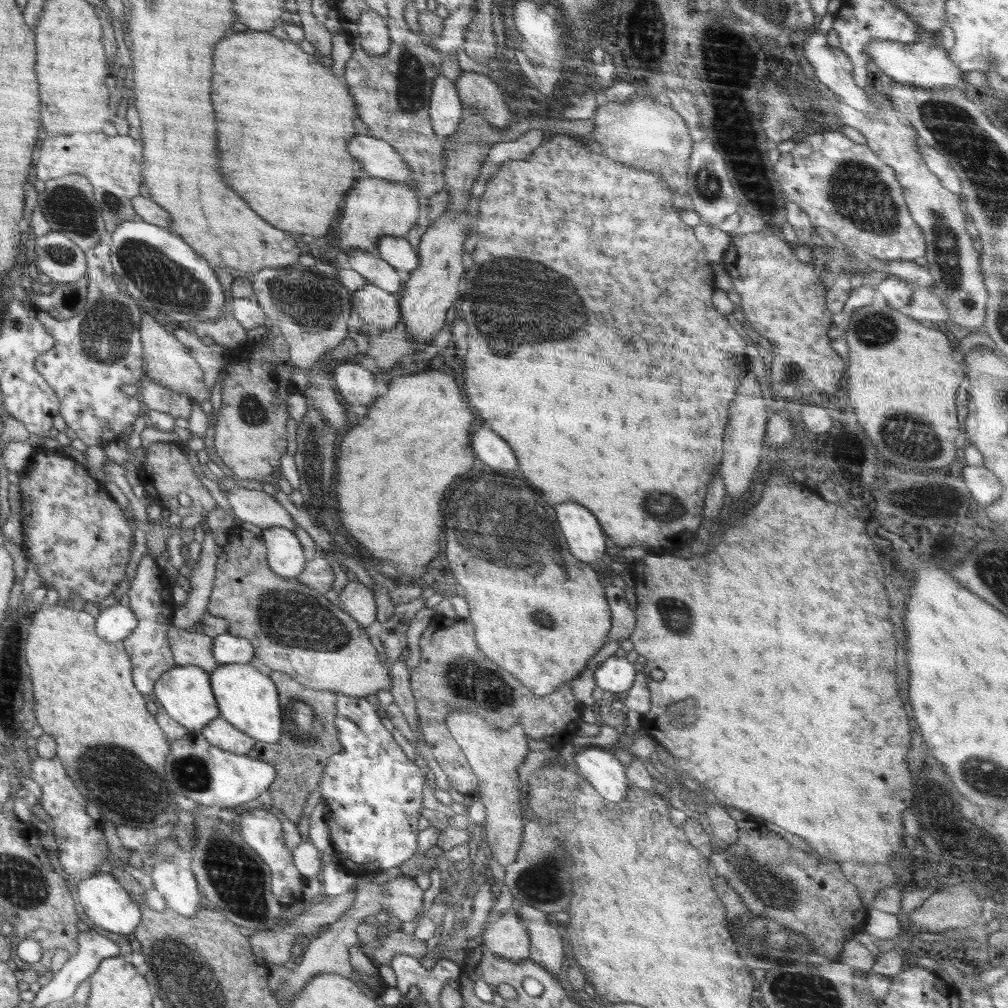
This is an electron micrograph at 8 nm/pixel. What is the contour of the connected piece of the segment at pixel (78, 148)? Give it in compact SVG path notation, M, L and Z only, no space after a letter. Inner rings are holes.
M76 132L50 137L42 142L36 161L36 176L43 181L72 174L85 176L91 182L109 236L119 224L138 216L132 202L144 192L144 164L142 139L134 139L130 135L109 136L103 132Z

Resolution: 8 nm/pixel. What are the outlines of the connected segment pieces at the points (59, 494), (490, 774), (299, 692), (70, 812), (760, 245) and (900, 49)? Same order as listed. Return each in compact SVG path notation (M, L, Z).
M46 448L33 454L32 464L19 477L17 485L22 493L22 530L25 534L22 545L27 558L36 563L38 574L44 579L44 586L47 588L52 585L63 604L69 605L72 602L72 594L78 594L83 603L99 604L102 598L110 596L112 590L120 584L130 560L132 528L122 510L110 496L108 504L92 504L92 500L98 500L102 486L94 478L90 479L86 466L74 462L74 459L56 456Z
M450 712L445 724L477 776L477 792L486 807L485 821L490 824L487 843L491 848L492 859L496 864L506 867L516 860L522 844L523 826L528 819L524 806L525 789L519 789L516 771L529 751L527 736L522 732L523 726L515 724L509 726L508 730L500 730L474 712Z
M272 671L270 677L279 694L282 738L276 744L260 744L256 748L256 756L258 760L264 760L276 768L275 779L268 787L272 806L280 810L284 821L290 820L297 824L301 820L308 796L318 787L328 758L341 751L336 726L338 696L334 691L306 688L282 672Z
M57 756L51 759L37 758L30 765L29 777L38 783L42 790L40 803L46 814L52 818L53 834L58 844L58 860L66 874L76 881L88 880L98 873L100 864L106 860L106 840L96 820L86 812L86 799L67 775L63 761Z
M740 233L722 257L732 288L742 296L742 314L752 330L772 342L771 386L778 403L808 395L835 394L847 366L830 348L833 314L826 307L827 287L812 264L798 262L784 238L762 233Z
M872 40L866 48L869 62L872 62L879 72L879 78L887 82L898 82L906 85L916 85L924 88L956 87L963 89L966 83L965 73L956 68L949 59L949 52L944 47L933 44L900 44L898 42L882 42Z

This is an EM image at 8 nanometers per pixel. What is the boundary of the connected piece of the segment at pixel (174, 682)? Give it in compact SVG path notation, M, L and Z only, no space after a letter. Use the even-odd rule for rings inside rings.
M196 665L178 666L167 670L154 685L153 692L157 702L172 717L190 731L200 732L208 723L220 717L212 687L210 672Z

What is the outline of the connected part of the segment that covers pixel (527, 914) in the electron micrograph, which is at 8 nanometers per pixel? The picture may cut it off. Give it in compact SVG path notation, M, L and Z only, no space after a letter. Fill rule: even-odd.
M529 904L518 905L521 921L528 929L530 937L530 955L528 960L538 963L554 979L559 979L561 967L566 962L564 946L557 924L551 915Z

